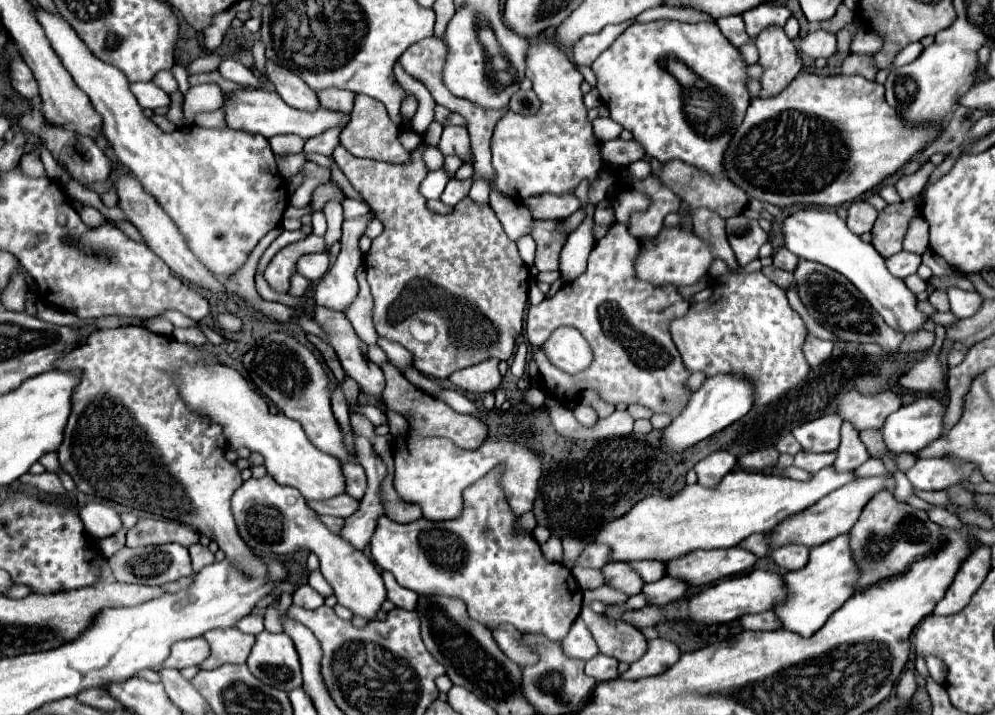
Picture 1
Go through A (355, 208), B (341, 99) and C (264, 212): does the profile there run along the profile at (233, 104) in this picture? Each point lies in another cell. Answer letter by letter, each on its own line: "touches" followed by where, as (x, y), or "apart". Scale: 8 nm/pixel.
A: apart
B: touches (334, 110)
C: touches (247, 131)

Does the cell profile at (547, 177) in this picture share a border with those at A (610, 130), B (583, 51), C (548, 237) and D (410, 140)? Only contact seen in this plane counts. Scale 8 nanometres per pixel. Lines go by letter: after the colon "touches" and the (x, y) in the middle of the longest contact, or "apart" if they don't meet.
A: touches (594, 133)
B: touches (572, 60)
C: apart
D: apart

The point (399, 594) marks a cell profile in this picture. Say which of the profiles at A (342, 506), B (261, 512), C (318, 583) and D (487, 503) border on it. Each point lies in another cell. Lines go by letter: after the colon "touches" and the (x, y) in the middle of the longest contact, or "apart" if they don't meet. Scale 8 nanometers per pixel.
A: apart
B: touches (383, 583)
C: apart
D: touches (400, 584)

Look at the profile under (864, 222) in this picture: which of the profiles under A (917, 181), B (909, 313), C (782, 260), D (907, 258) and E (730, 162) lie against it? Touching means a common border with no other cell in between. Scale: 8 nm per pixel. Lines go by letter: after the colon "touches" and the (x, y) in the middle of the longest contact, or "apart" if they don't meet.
A: apart
B: touches (850, 229)
C: apart
D: apart
E: touches (855, 200)

